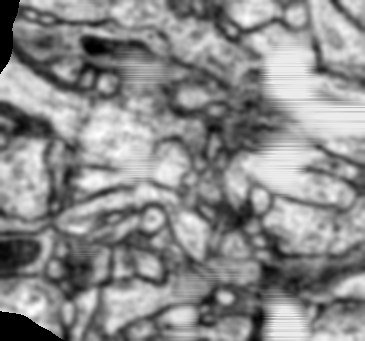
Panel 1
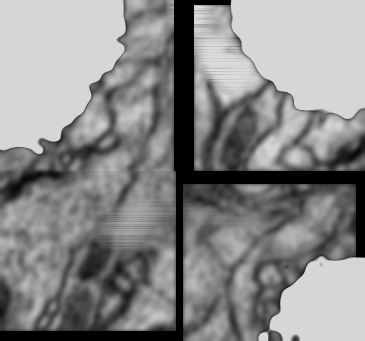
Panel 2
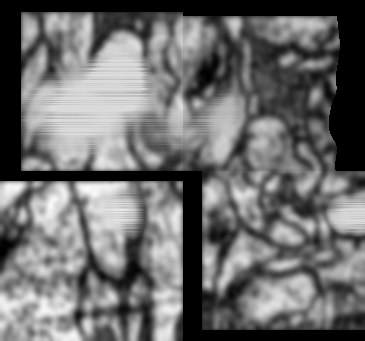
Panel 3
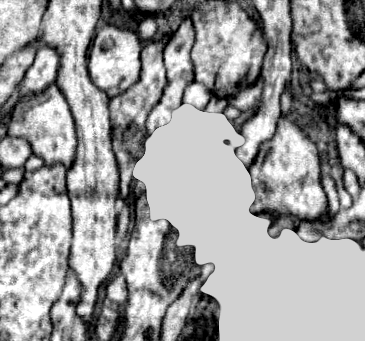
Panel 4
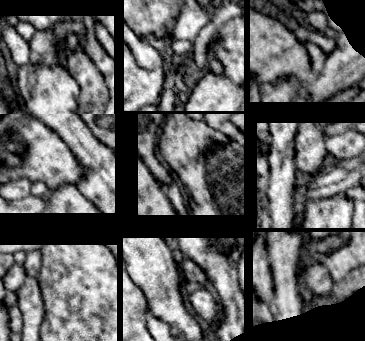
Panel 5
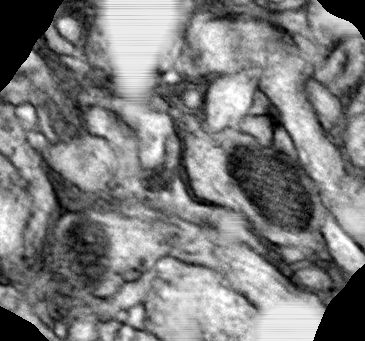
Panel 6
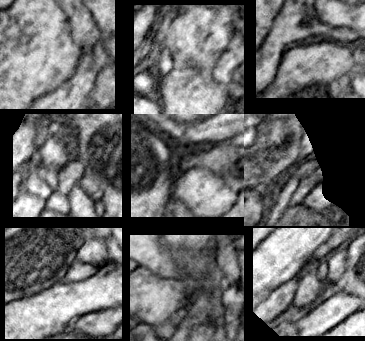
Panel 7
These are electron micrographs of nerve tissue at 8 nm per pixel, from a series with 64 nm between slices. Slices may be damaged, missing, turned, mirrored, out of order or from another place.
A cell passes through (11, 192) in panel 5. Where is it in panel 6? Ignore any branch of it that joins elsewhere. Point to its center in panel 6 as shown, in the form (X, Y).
(107, 288)

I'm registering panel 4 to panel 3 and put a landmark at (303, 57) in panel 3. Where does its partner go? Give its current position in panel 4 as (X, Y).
(342, 87)

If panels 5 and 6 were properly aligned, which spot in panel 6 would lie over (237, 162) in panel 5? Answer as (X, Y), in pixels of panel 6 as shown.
(267, 166)

